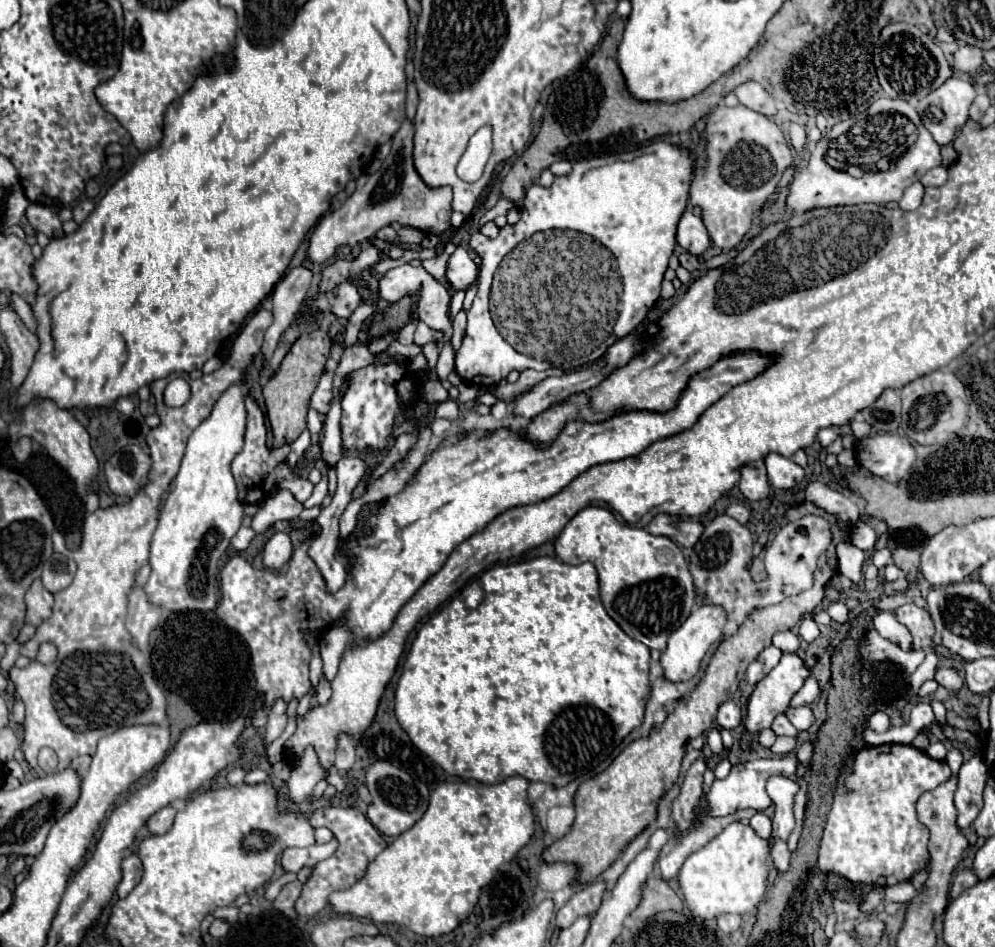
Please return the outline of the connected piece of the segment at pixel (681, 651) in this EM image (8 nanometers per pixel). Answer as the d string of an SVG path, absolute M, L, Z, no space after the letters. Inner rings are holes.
M699 606L691 612L691 616L681 624L679 630L675 630L669 636L667 648L661 652L661 668L663 668L663 678L667 678L669 682L687 682L691 680L697 670L699 664L705 656L705 652L709 650L709 646L721 638L723 626L725 626L725 616L723 616L723 608L711 608L711 606Z

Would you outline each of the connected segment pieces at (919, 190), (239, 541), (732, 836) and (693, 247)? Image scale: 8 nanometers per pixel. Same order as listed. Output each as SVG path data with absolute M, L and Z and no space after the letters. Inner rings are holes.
M913 182L913 184L905 190L903 198L899 200L899 208L901 208L901 210L915 210L915 208L921 204L921 198L923 198L923 184Z
M241 526L241 528L239 528L239 532L233 536L231 544L233 544L233 548L235 548L235 550L239 550L239 552L241 552L241 550L245 550L245 548L249 546L249 542L253 540L253 536L255 536L255 532L253 532L251 528L243 528L243 526Z
M741 822L729 824L719 836L715 836L701 850L693 852L681 872L679 884L685 896L689 910L703 918L717 918L721 914L747 914L755 912L769 884L769 874L773 870L773 858L769 850L769 842L751 826L743 826Z
M685 210L677 226L677 244L695 256L701 256L707 250L709 242L711 240L703 220L693 212Z

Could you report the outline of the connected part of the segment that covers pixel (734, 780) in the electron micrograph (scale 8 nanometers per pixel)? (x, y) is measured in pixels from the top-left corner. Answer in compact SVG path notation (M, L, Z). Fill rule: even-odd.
M788 756L777 758L777 760L751 760L751 762L743 762L743 764L733 766L731 772L729 772L729 776L725 780L715 780L713 782L711 792L707 794L709 814L711 816L727 816L727 814L733 814L733 812L743 810L743 808L753 808L753 810L763 812L765 808L771 806L771 798L765 792L767 778L773 776L773 774L783 774L783 776L789 776L789 779L797 782L797 765L797 757Z

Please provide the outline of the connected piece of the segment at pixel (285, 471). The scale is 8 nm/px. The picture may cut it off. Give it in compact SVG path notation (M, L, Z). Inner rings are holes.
M249 394L245 396L245 408L247 408L245 444L243 444L243 450L231 462L231 474L233 474L235 482L237 482L239 500L243 504L259 504L265 498L269 498L273 490L287 488L289 492L293 492L293 496L299 502L305 502L311 496L311 492L313 492L313 484L307 478L301 478L295 470L289 468L287 456L291 452L291 444L283 444L279 448L267 448L265 446L265 418L263 418L263 410L259 408L257 400L253 400Z

